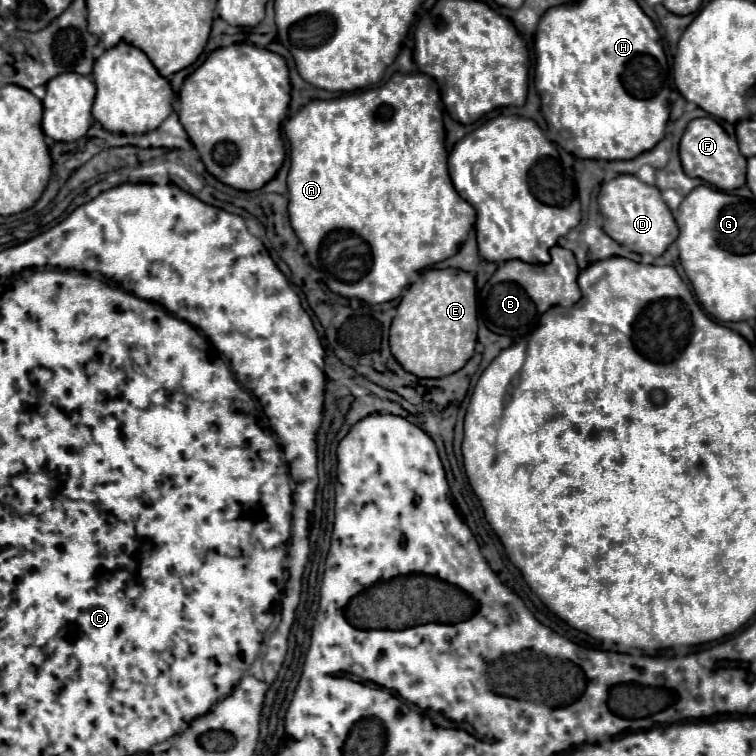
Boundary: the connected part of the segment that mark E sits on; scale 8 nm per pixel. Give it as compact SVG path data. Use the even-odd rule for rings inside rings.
M442 268L442 270L428 270L426 276L420 280L420 282L414 282L406 294L402 296L398 308L396 308L396 316L392 320L392 326L390 326L390 348L392 348L392 354L394 358L400 362L400 366L418 376L418 378L442 378L442 376L448 376L448 374L454 374L458 372L474 354L474 346L476 346L476 284L474 284L474 276L470 272L464 272L464 270L456 270L456 268Z

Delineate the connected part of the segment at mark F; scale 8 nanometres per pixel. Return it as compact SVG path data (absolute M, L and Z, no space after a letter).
M696 118L688 124L680 140L680 160L688 176L702 178L718 190L730 192L746 184L746 158L740 154L736 138L730 138L724 128L712 118Z

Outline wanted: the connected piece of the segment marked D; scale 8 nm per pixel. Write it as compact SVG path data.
M618 174L610 182L604 182L598 194L598 206L608 218L604 220L604 232L622 246L638 246L640 252L660 256L678 238L678 226L670 208L662 200L660 190L644 184L632 174Z

